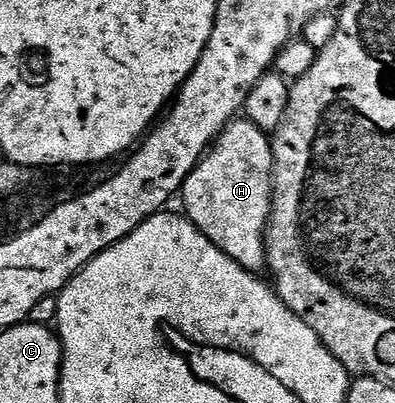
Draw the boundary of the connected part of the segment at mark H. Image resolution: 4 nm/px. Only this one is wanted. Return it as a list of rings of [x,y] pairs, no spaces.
[[[236,117],[189,173],[181,192],[182,210],[192,225],[221,253],[252,273],[262,272],[267,261],[265,230],[271,215],[272,161],[268,132],[257,129],[246,117]]]

